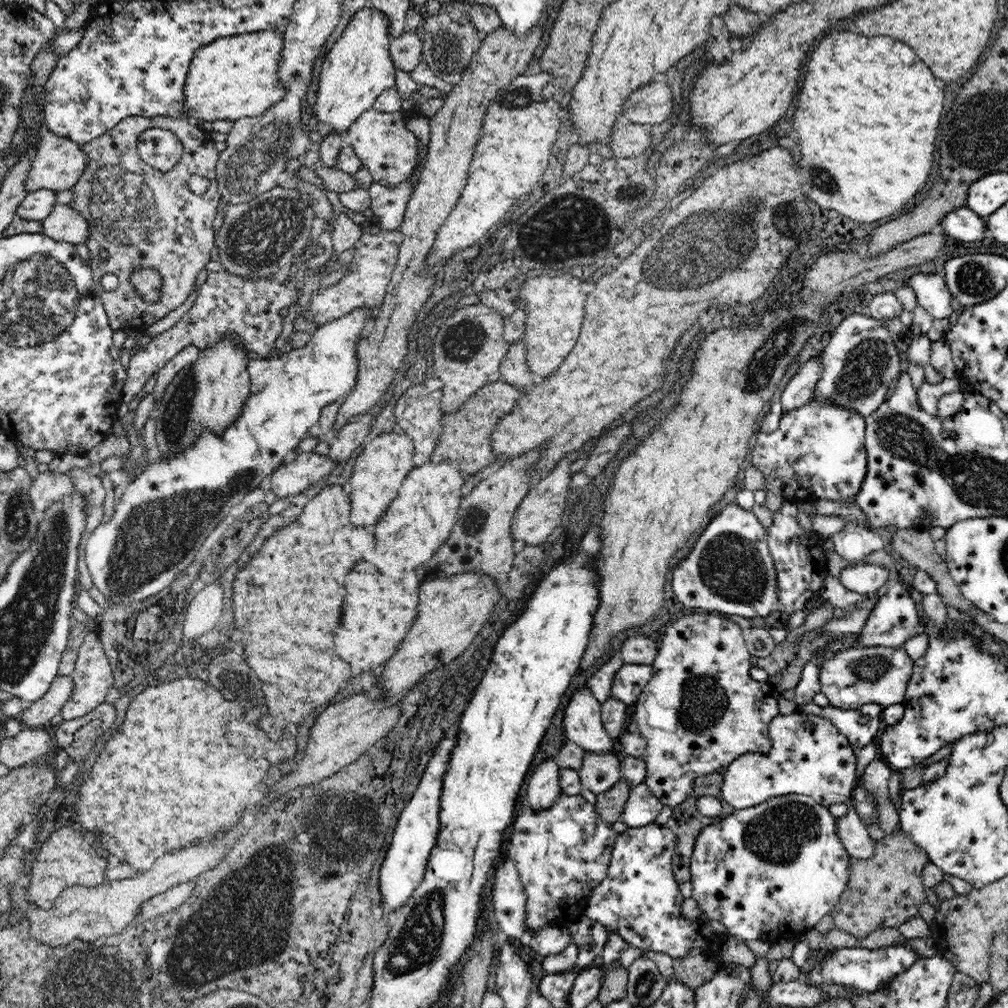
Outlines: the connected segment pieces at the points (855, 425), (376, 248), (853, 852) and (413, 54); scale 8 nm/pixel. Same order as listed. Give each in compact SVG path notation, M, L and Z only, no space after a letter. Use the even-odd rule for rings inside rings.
M810 400L808 404L800 406L800 408L794 408L794 410L788 410L788 412L783 412L779 427L772 431L770 434L759 432L757 434L756 444L754 444L754 449L752 450L752 458L750 462L754 465L765 478L765 489L771 490L774 494L779 494L785 501L790 503L795 502L808 502L812 503L818 498L826 500L850 500L852 497L855 497L855 494L860 490L862 486L864 477L867 473L867 452L865 449L865 418L858 414L854 410L848 410L847 408L842 408L839 404L835 402L827 402L827 400Z
M381 228L377 235L362 233L363 235L354 245L353 258L355 259L353 264L355 264L355 267L353 271L351 273L345 272L343 279L335 285L321 287L321 289L312 292L309 311L304 314L300 311L300 315L303 315L308 321L316 322L320 326L325 322L346 317L347 314L360 307L380 308L382 306L387 285L397 265L399 246L402 244L403 234L400 228L396 228L396 230Z
M849 798L846 805L848 814L836 820L836 834L851 857L872 858L876 842L870 837L866 825L861 821Z
M413 30L391 37L388 47L393 64L403 72L411 73L423 60L422 40Z

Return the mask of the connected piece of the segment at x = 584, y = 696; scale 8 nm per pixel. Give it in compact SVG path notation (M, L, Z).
M588 687L572 692L561 708L566 737L582 750L590 752L619 751L617 742L604 730L601 702Z

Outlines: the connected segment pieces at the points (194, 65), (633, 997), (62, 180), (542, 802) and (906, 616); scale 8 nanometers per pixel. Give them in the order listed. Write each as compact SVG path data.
M276 29L222 37L200 47L193 56L184 86L184 117L197 125L202 120L208 124L218 119L235 121L258 116L281 102L287 94L277 78L282 50L282 33Z
M646 957L637 958L630 964L627 971L625 999L634 1006L647 1007L654 1004L660 998L667 983L654 961Z
M46 128L40 132L40 138L38 148L33 151L32 168L30 168L28 178L24 182L26 191L48 189L57 193L60 190L71 190L72 186L78 182L78 178L80 178L88 163L84 149L76 142L57 136Z
M554 758L543 760L528 776L527 801L531 810L548 810L554 806L562 792L559 783L560 767Z
M892 582L887 594L880 597L873 606L866 626L862 628L862 632L858 633L857 646L887 646L888 648L902 647L908 638L918 634L922 623L919 620L918 610L914 605L914 600L906 586L901 582Z

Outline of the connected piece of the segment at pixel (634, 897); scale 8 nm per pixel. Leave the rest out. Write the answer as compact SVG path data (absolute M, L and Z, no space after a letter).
M650 824L636 828L628 827L616 836L611 855L608 876L592 891L585 908L585 915L603 924L609 933L619 934L630 947L640 950L662 952L672 958L684 958L693 951L706 948L710 954L724 943L725 937L712 931L702 918L688 919L680 913L682 902L686 898L680 893L680 883L676 882L672 872L672 856L676 848L676 835L665 825Z

